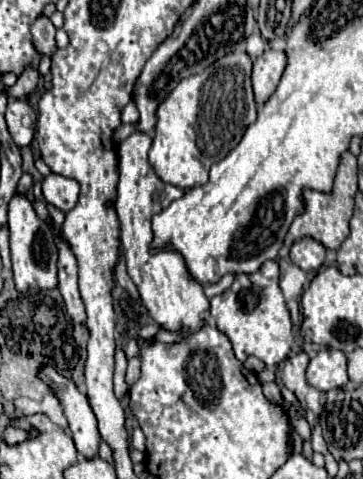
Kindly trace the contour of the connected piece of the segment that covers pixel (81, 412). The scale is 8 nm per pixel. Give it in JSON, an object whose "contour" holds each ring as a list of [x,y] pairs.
{"contour":[[[44,367],[40,371],[40,377],[60,397],[60,403],[64,407],[64,415],[68,419],[68,429],[70,429],[70,435],[76,443],[78,453],[86,459],[96,457],[98,445],[100,445],[100,433],[98,433],[96,417],[90,409],[86,395],[80,393],[72,381],[68,381],[60,373],[56,373],[52,367]]]}

